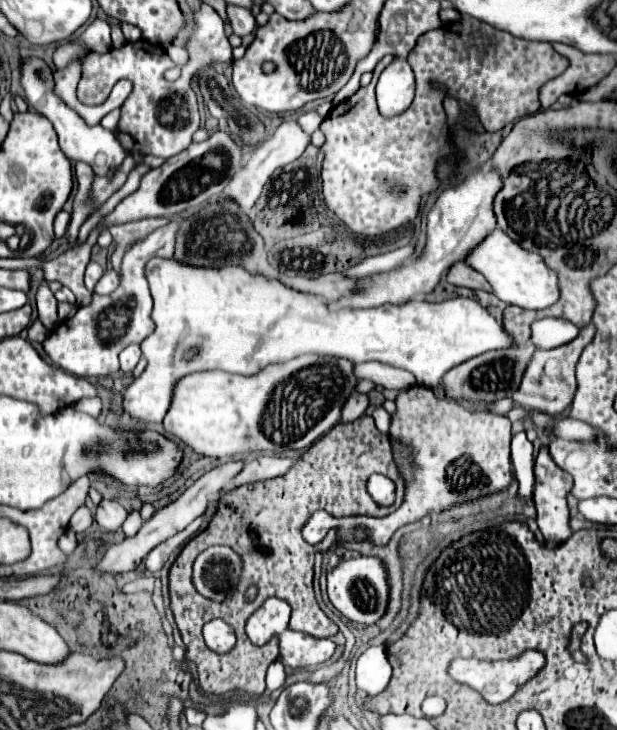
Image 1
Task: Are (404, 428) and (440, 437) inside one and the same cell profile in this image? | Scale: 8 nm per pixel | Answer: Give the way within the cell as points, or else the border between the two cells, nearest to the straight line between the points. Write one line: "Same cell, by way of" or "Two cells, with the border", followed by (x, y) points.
Same cell, by way of (420, 436)

